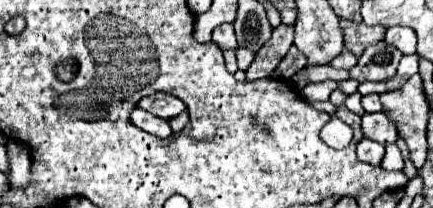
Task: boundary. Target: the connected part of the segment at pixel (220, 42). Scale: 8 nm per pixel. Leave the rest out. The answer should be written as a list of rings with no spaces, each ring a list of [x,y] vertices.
[[[220,25],[220,27],[216,27],[214,33],[212,33],[212,41],[214,41],[220,49],[234,49],[234,47],[238,47],[232,25]]]

